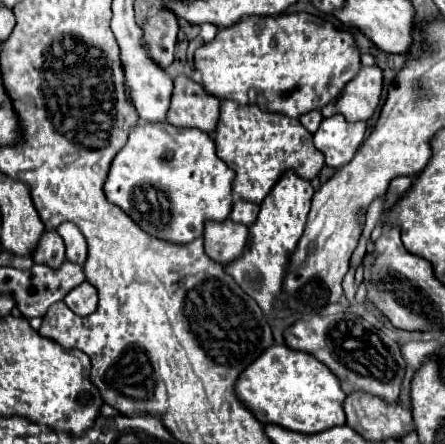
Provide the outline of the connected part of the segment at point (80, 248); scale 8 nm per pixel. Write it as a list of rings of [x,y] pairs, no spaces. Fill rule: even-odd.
[[[62,222],[56,228],[56,232],[62,236],[62,240],[66,244],[66,260],[84,264],[84,260],[86,260],[86,240],[84,240],[82,232],[78,230],[78,226],[72,224],[72,222]]]

